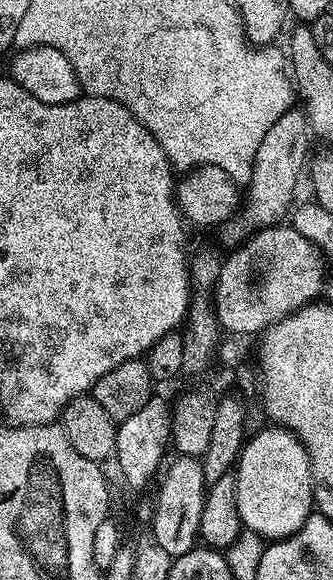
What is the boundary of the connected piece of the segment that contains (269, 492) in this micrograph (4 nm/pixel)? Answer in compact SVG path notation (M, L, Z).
M271 425L254 432L244 442L234 477L244 528L256 531L264 540L286 539L313 514L311 462L303 443L291 431Z

